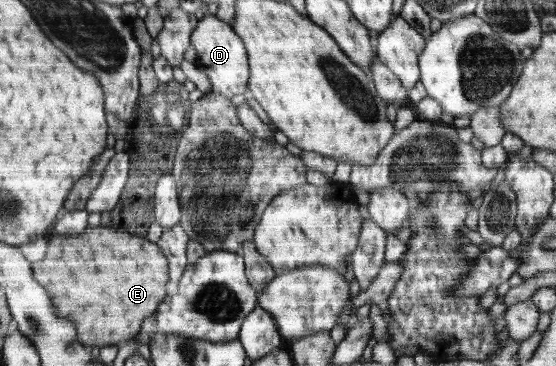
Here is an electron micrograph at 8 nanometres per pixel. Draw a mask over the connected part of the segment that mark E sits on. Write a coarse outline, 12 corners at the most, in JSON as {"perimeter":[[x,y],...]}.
{"perimeter":[[101,225],[35,265],[89,349],[165,299],[159,243]]}

